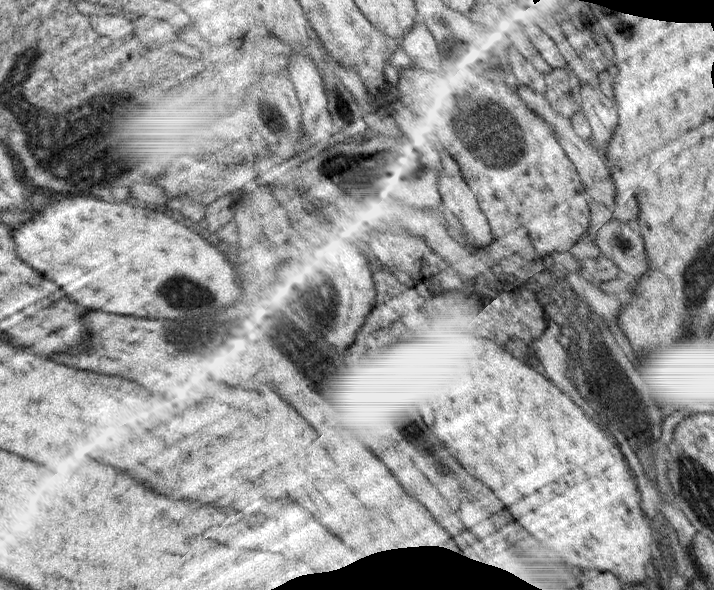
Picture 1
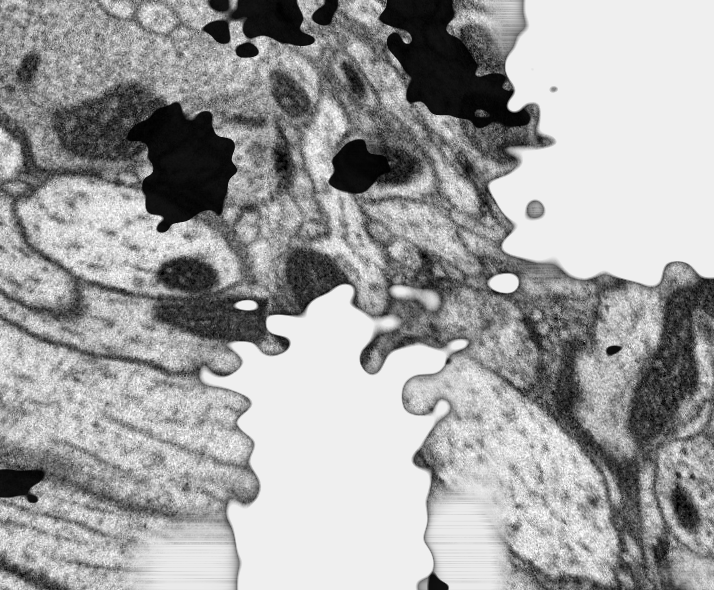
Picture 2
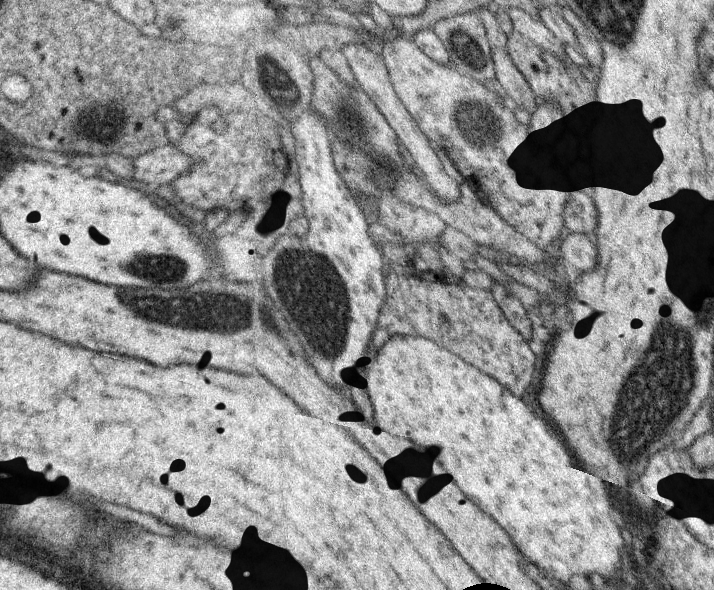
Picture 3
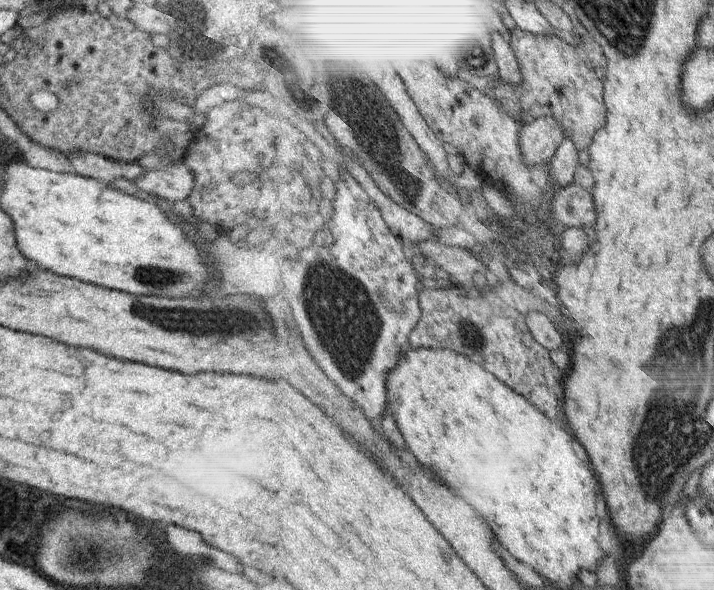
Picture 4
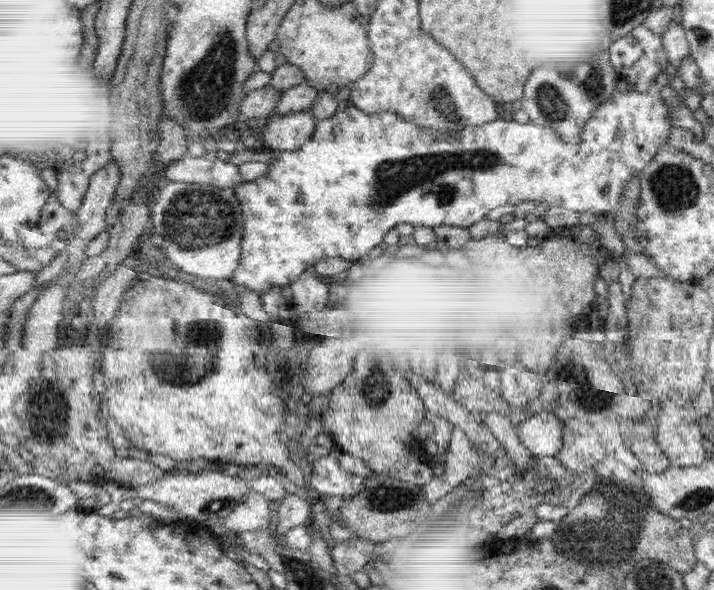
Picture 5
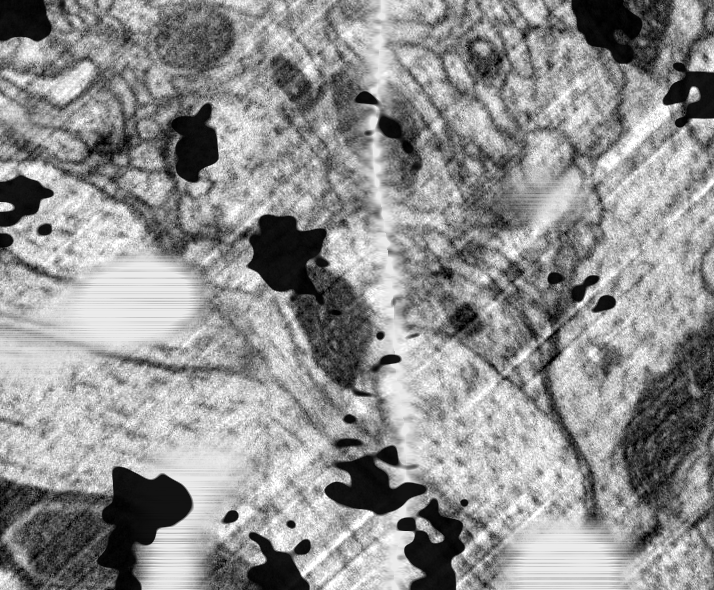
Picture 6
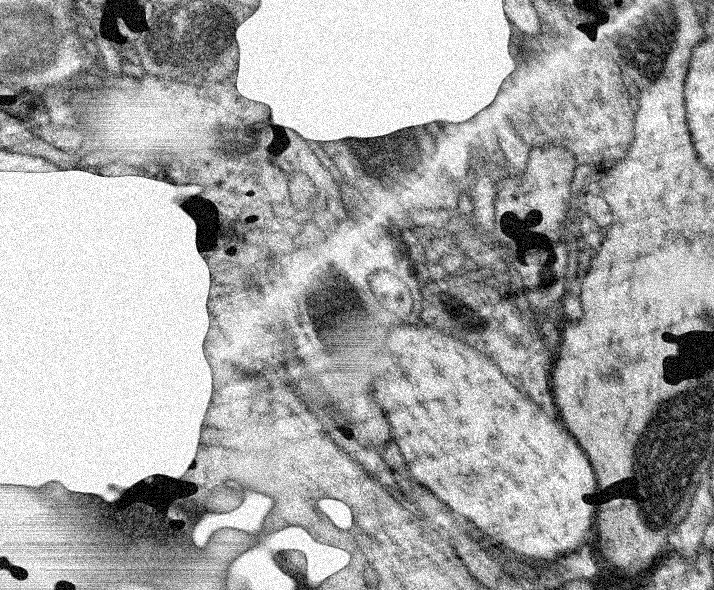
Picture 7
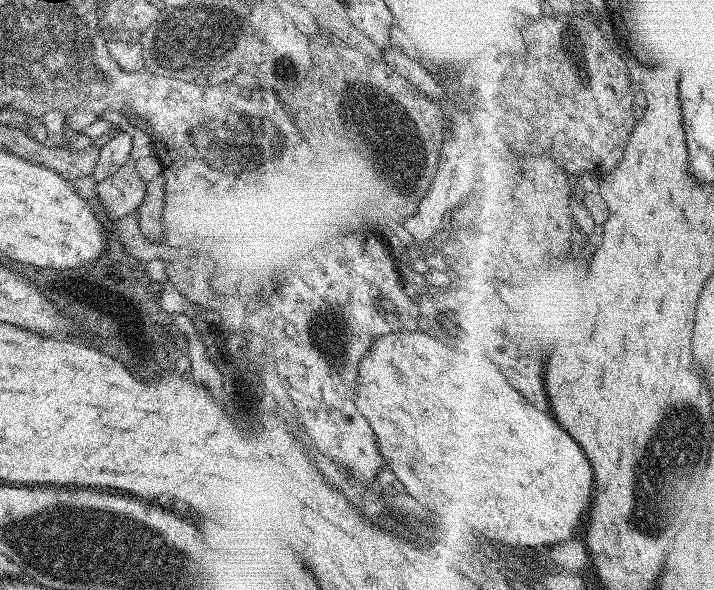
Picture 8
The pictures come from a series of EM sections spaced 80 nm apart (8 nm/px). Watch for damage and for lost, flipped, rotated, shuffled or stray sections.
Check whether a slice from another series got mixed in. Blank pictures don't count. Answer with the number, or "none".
5

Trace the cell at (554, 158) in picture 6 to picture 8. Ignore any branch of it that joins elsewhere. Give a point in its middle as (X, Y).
(526, 223)

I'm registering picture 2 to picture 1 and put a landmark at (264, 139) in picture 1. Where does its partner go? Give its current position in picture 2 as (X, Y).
(280, 123)

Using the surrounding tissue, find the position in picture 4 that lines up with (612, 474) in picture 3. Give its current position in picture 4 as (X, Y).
(637, 486)

